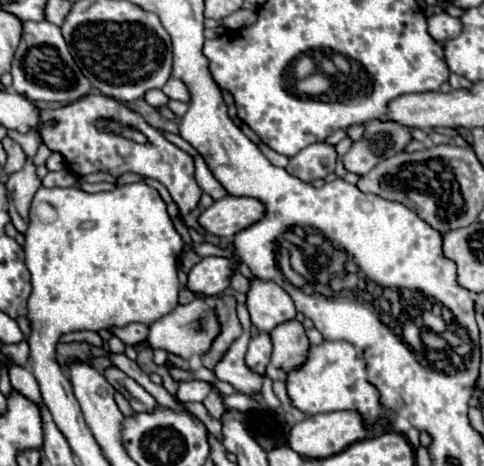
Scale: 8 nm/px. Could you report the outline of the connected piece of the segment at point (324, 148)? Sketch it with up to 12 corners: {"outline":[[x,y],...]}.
{"outline":[[316,142],[292,156],[286,172],[304,182],[332,174],[338,154]]}

